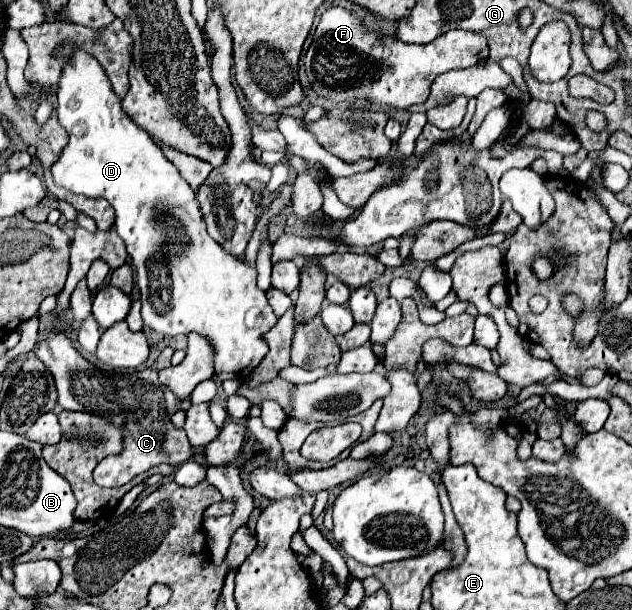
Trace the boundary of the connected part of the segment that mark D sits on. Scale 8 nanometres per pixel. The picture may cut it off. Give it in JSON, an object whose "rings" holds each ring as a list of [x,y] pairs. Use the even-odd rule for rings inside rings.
{"rings":[[[75,51],[71,55],[59,79],[57,97],[57,119],[67,129],[69,143],[51,165],[53,181],[71,193],[81,193],[93,199],[103,197],[113,205],[115,229],[125,241],[127,253],[135,265],[145,325],[155,333],[169,337],[179,333],[187,335],[191,331],[209,337],[215,347],[215,375],[219,379],[247,379],[249,373],[267,355],[269,345],[263,335],[277,321],[265,297],[265,291],[257,289],[255,285],[255,267],[227,253],[217,241],[207,235],[207,227],[193,189],[187,185],[187,181],[183,181],[179,169],[175,169],[175,165],[163,155],[155,141],[123,113],[121,99],[113,93],[105,71],[93,55],[85,51]]]}

